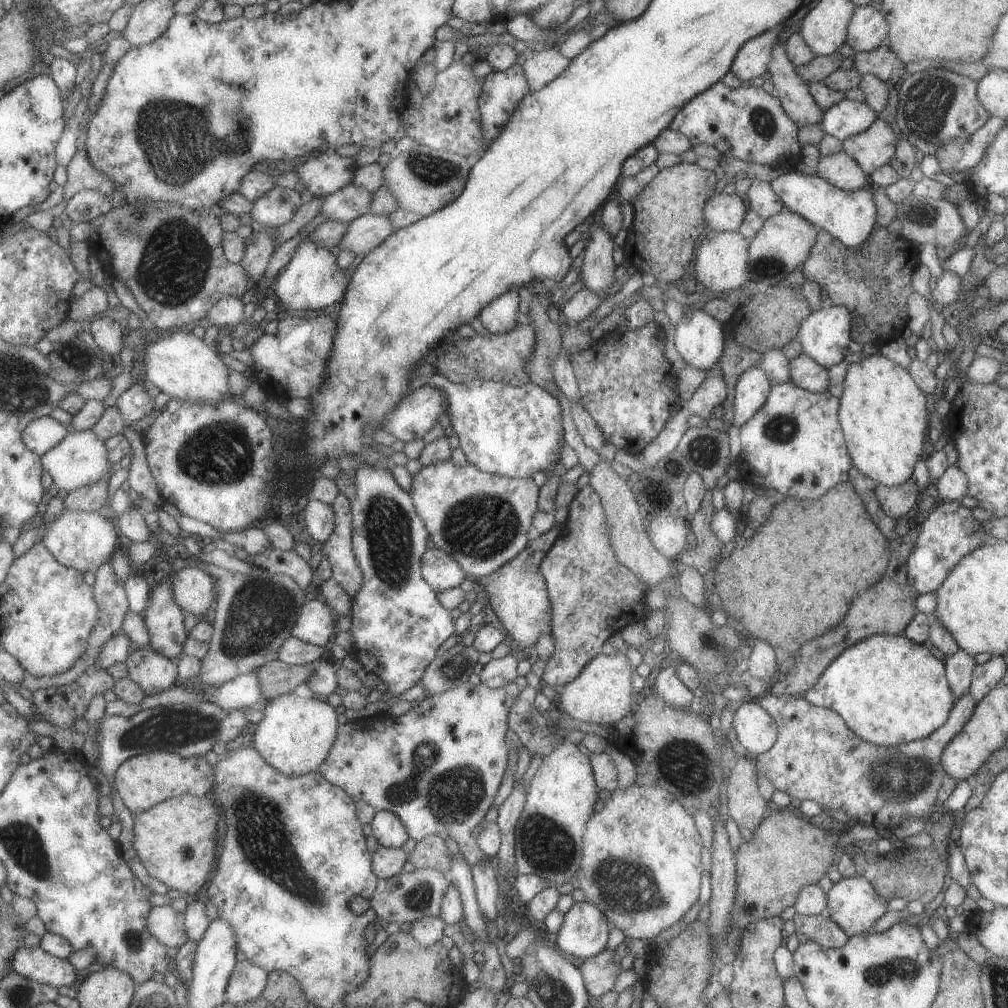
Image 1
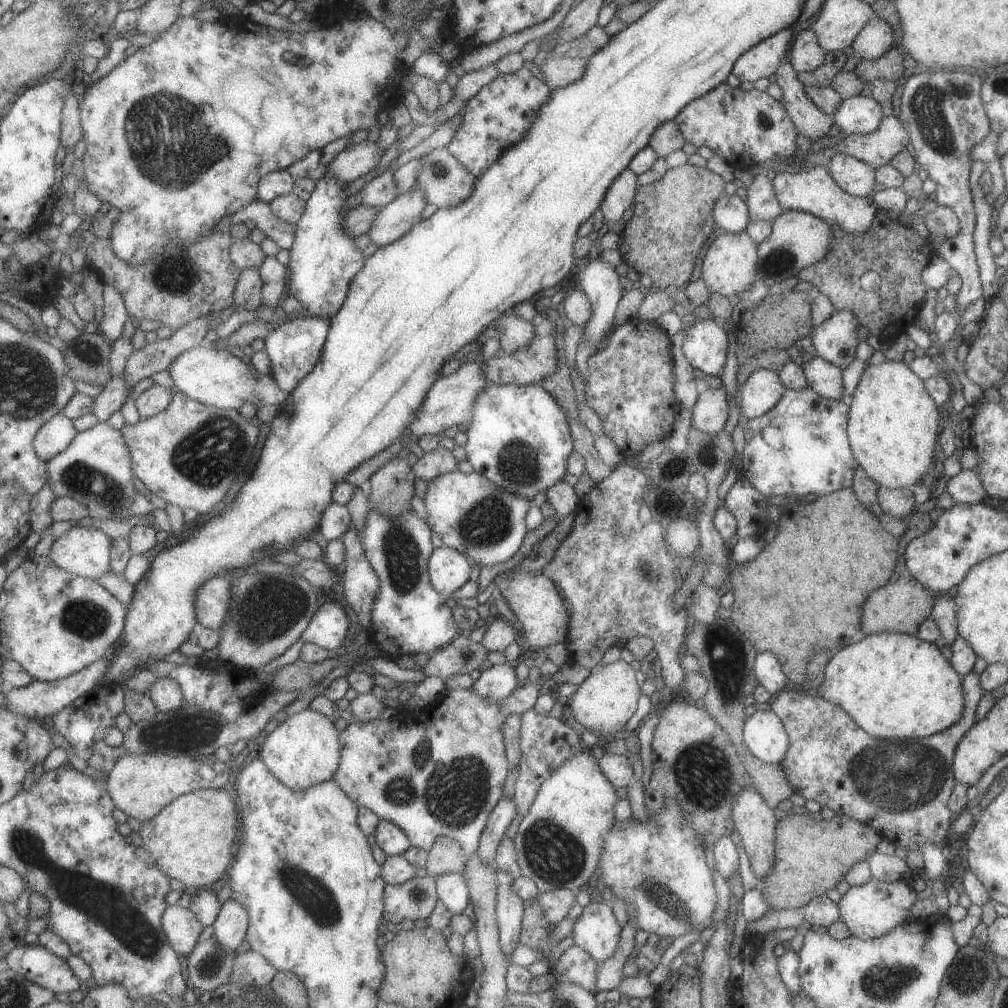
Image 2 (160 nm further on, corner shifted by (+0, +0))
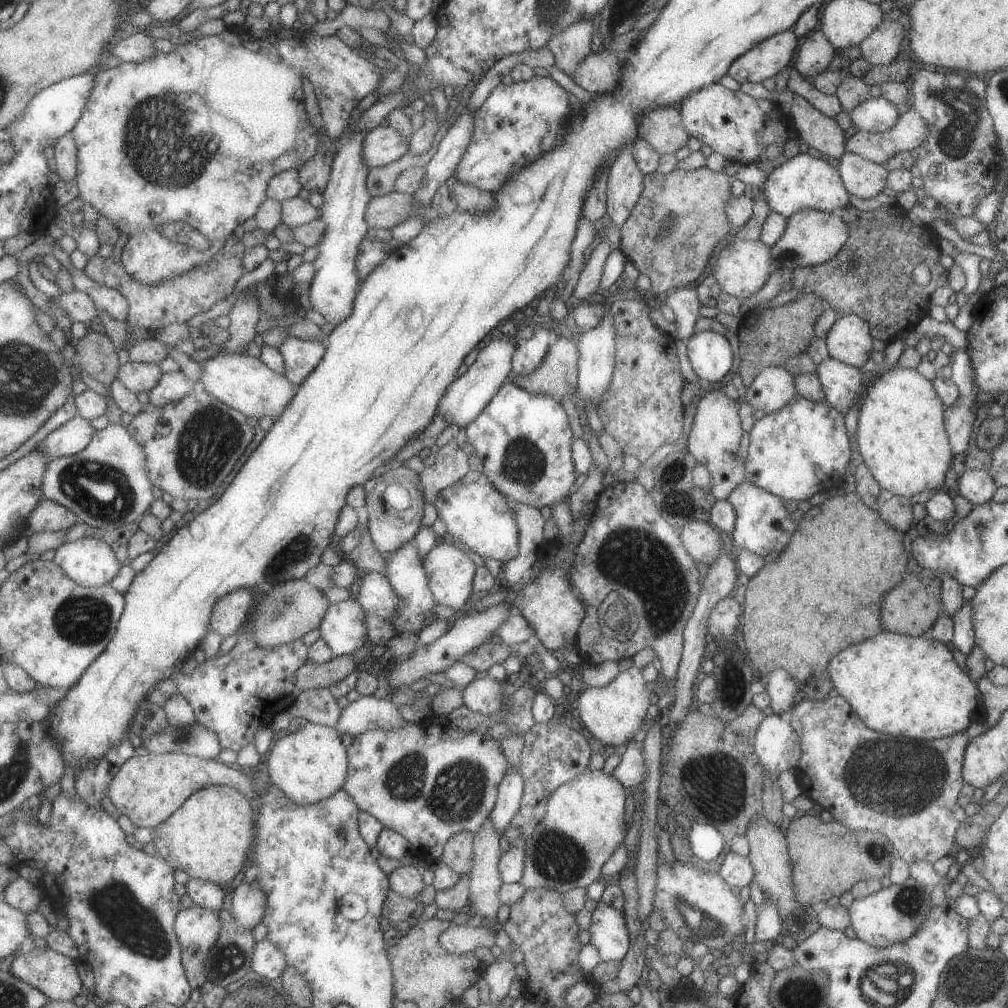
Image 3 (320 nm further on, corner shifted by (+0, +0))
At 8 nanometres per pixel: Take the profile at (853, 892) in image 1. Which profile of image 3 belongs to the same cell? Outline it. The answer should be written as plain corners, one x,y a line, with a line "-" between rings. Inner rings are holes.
910,877
901,884
879,888
877,892
867,894
865,898
855,898
847,908
850,926
855,932
855,937
874,948
884,948
895,942
907,940
911,934
915,934
915,930
931,910
929,889

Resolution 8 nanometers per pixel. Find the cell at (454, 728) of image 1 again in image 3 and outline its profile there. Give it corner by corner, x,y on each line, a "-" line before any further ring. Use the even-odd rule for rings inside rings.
433,714
421,721
404,721
399,728
371,728
354,737
348,756
349,777
343,789
353,796
357,807
377,818
384,828
401,834
411,849
422,851
434,861
441,856
449,836
463,831
475,834
489,818
497,786
509,766
495,737
463,732
451,726
447,717

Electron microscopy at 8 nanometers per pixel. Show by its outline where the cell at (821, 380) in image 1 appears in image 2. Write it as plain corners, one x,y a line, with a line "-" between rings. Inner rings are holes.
820,357
811,358
800,368
807,382
807,389
827,399
841,400
843,396
841,369

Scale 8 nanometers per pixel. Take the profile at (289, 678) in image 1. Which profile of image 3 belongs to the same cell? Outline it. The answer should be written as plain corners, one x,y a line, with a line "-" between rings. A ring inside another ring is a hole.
342,655
327,663
308,661
297,670
297,686
302,691
329,687
335,682
345,680
349,674
356,671
359,661
355,656

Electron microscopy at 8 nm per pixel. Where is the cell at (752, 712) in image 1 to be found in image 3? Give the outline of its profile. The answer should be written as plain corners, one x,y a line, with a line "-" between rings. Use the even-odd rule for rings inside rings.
785,717
763,718
751,741
757,762
768,772
779,774
797,766
801,754
799,738

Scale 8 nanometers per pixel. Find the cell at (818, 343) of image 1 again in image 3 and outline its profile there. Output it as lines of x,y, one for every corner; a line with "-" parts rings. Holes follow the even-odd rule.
855,314
841,315
825,336
830,359
859,369
872,351
869,324

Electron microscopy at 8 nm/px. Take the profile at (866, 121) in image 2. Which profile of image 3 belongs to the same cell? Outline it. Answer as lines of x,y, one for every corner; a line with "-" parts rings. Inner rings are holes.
882,97
867,98
847,112
852,129
861,132
886,132
897,120
897,110

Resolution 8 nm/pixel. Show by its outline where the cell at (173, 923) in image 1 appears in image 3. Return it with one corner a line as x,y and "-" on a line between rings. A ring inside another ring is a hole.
192,905
182,909
176,919
176,932
182,946
182,962
193,989
202,989
208,984
204,977
207,970
207,956
213,944
219,940
223,922
217,912

